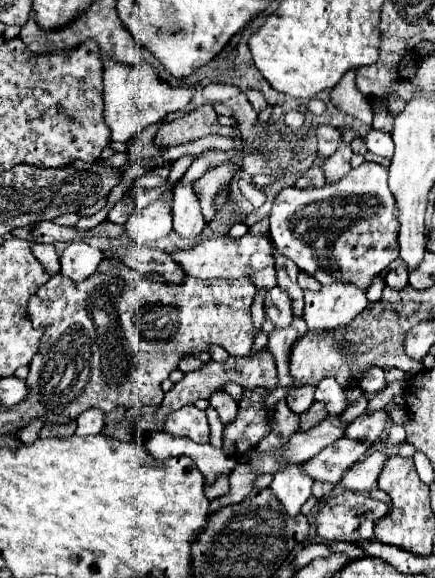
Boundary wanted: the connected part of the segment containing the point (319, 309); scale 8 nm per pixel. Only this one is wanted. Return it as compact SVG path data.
M333 282L331 286L323 286L321 292L305 292L303 318L311 334L339 330L363 312L367 304L365 290L345 282Z

